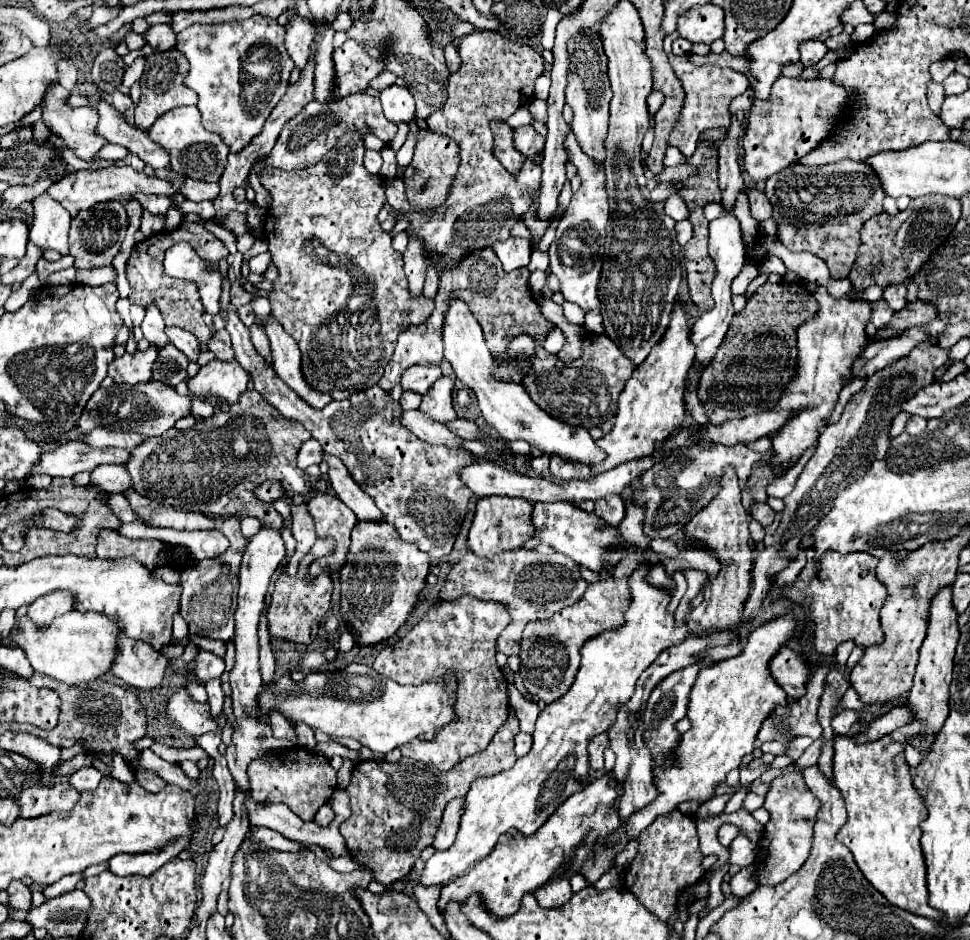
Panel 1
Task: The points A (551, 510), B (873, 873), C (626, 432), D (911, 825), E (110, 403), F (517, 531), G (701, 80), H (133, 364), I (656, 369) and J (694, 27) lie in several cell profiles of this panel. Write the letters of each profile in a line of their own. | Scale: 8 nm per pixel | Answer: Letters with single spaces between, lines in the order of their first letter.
A
B D
C I
E
F
G
H
J

